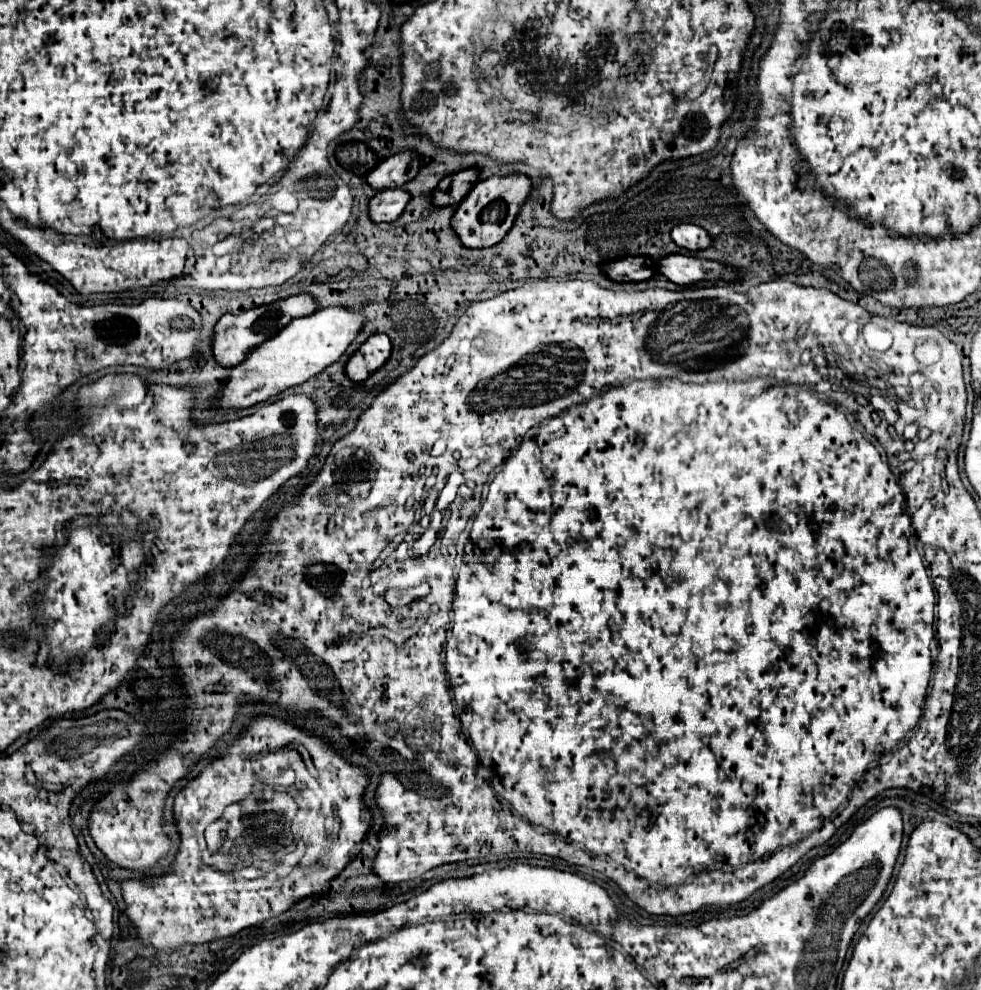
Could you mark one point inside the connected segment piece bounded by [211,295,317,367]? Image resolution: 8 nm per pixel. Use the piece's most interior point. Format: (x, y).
(234, 335)

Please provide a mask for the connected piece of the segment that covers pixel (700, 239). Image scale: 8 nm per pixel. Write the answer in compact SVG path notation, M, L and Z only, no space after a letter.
M681 223L681 225L673 227L671 237L679 247L685 247L689 251L701 251L701 249L711 247L711 243L713 243L711 235L703 227L693 225L693 223Z

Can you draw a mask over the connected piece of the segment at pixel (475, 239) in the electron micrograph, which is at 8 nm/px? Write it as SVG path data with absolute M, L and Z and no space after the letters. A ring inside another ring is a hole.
M507 175L507 177L491 177L485 181L479 181L471 193L455 207L455 213L451 217L451 227L455 235L459 237L463 247L471 249L483 249L497 245L507 231L513 227L513 221L525 201L525 197L531 191L531 181L525 175Z

